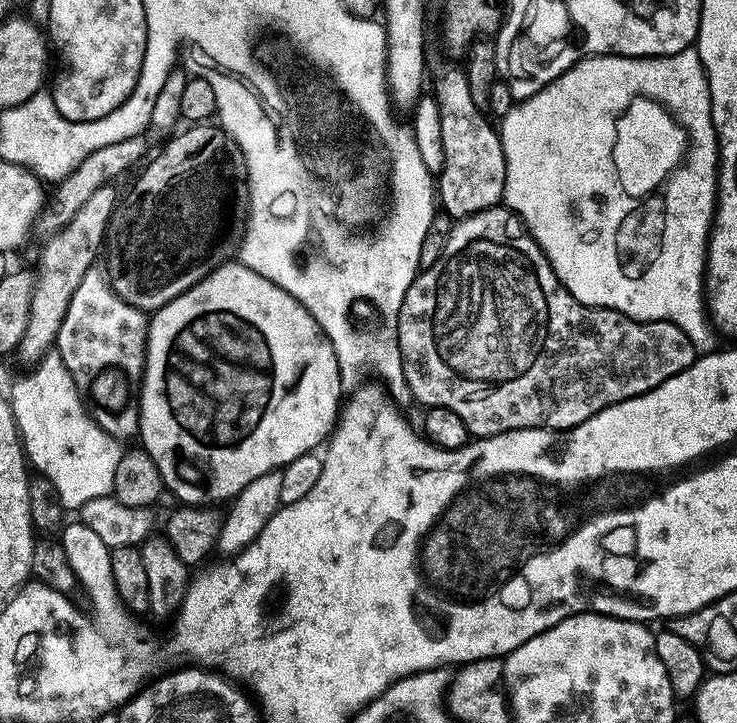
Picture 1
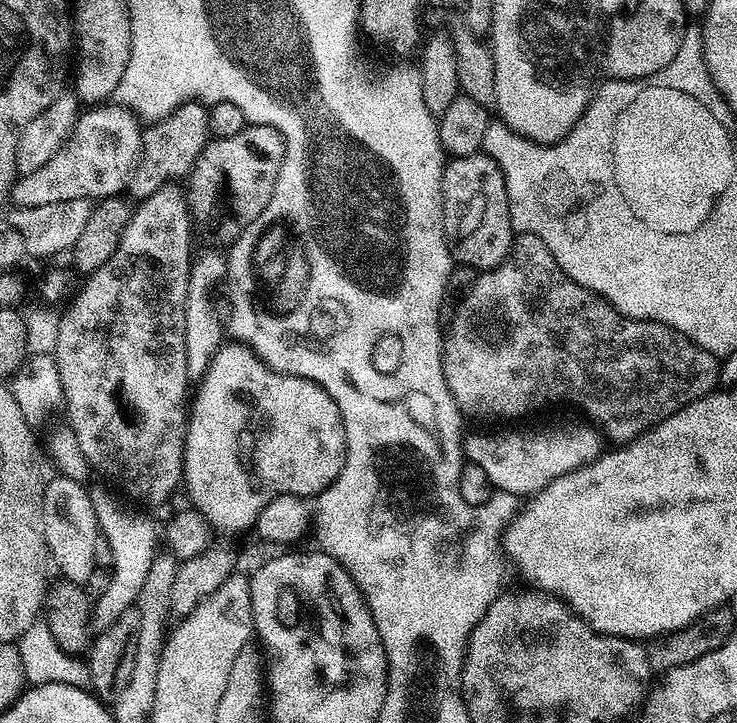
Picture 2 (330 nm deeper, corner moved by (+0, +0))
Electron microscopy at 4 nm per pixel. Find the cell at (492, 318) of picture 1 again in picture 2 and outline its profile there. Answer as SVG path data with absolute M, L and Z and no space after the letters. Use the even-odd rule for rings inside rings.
M525 232L515 237L512 251L497 268L489 268L481 271L480 276L468 288L468 293L460 300L456 313L452 316L452 325L447 325L446 335L442 340L442 355L444 358L444 377L446 386L454 398L456 405L460 407L465 417L481 416L484 420L520 420L547 404L577 404L586 415L587 419L605 437L608 436L617 445L627 444L635 436L647 432L658 420L664 420L670 414L674 414L682 406L694 402L700 396L706 396L721 383L721 361L714 354L702 350L690 338L686 338L681 332L676 332L670 326L659 324L653 320L632 320L629 316L623 316L616 307L595 292L578 286L568 275L554 262L554 254L546 250L546 242L534 234Z

